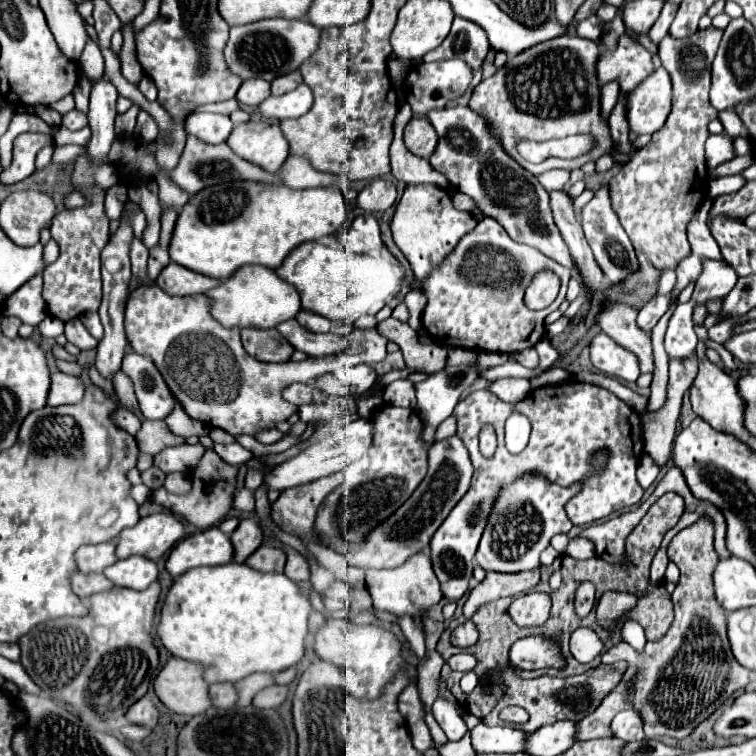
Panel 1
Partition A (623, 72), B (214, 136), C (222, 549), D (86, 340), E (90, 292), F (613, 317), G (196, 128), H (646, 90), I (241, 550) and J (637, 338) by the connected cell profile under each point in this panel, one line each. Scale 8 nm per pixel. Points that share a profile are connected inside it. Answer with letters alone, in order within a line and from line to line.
A
B G
C
D
E
F J
H
I

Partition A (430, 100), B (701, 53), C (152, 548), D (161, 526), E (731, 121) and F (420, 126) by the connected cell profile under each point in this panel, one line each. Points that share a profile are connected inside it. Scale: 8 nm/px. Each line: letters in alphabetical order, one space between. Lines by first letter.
A
B
C D
E
F

